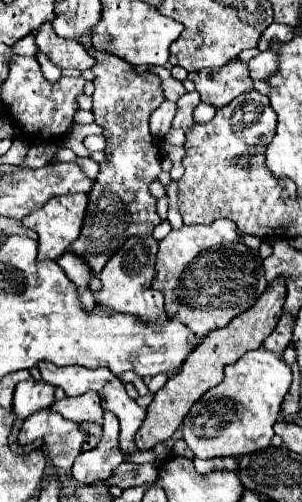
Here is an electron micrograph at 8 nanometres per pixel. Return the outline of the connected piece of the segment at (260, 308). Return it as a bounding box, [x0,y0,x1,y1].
[135,279,285,451]

